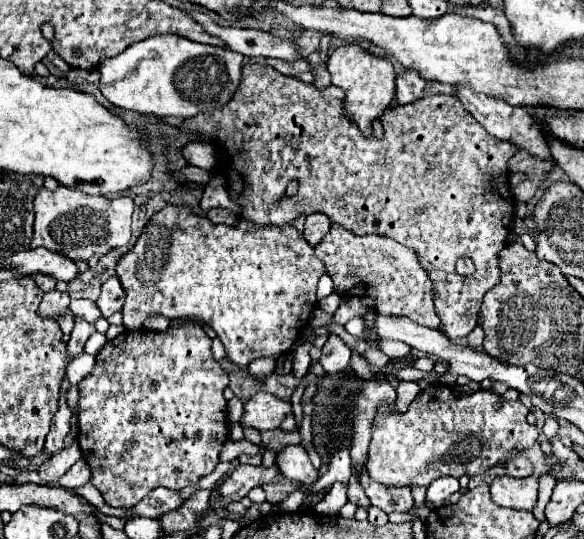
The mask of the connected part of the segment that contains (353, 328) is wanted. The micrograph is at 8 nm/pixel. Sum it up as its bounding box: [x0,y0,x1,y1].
[344,317,366,337]

